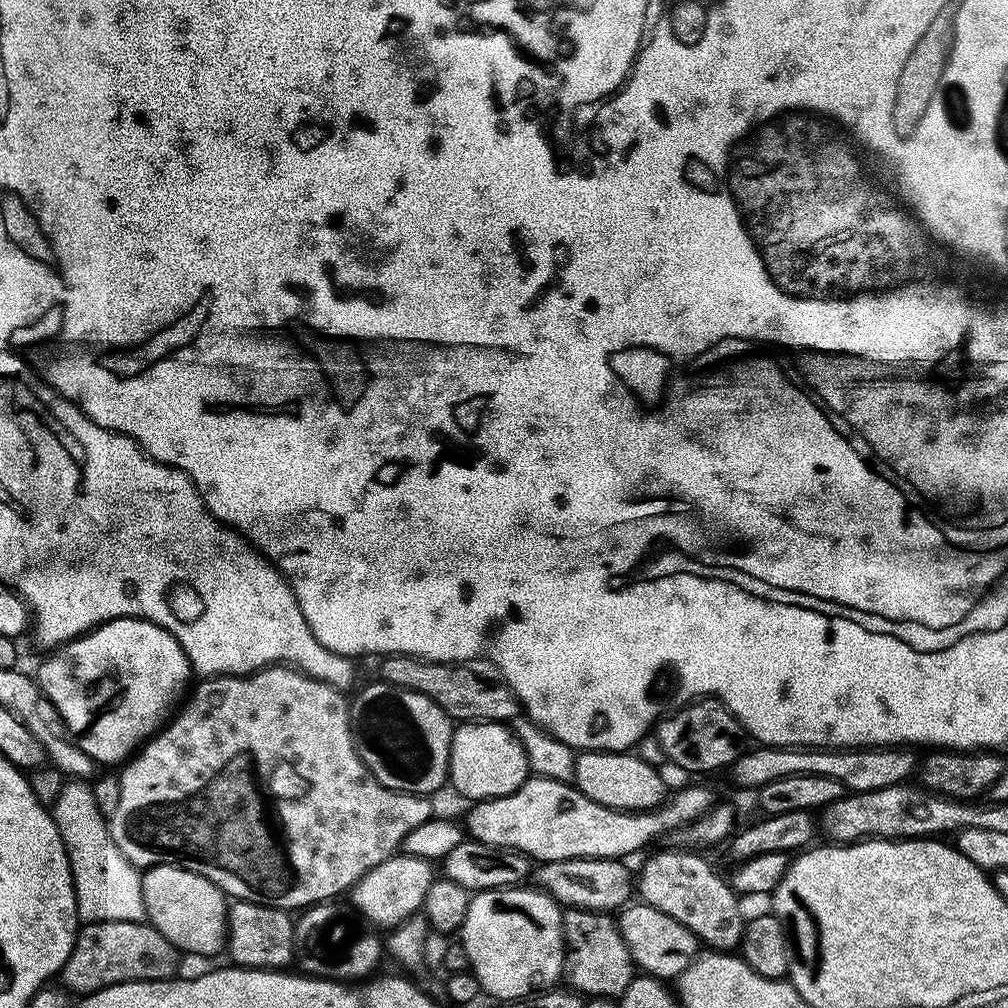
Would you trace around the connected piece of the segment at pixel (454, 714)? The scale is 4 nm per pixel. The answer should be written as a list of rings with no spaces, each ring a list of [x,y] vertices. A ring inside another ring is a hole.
[[[386,656],[379,661],[383,683],[395,688],[411,688],[428,696],[456,722],[512,722],[522,712],[522,705],[512,689],[504,683],[491,663],[477,658],[471,663],[433,664],[424,663],[416,656]]]

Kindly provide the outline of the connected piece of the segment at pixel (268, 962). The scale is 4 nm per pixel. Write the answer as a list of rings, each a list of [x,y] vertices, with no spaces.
[[[249,900],[229,903],[226,952],[237,967],[285,969],[287,963],[295,959],[294,928],[293,917],[283,908],[271,908]]]

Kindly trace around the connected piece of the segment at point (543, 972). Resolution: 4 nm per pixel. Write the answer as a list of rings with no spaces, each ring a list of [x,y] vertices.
[[[517,886],[515,888],[495,888],[494,890],[486,890],[485,892],[475,893],[469,899],[468,909],[466,910],[466,918],[464,925],[458,929],[459,943],[464,945],[466,954],[468,955],[468,966],[471,972],[475,974],[480,983],[479,995],[484,996],[488,1000],[493,1000],[496,1006],[503,1006],[506,1002],[514,1002],[515,1000],[525,1000],[531,996],[543,996],[545,991],[553,987],[552,984],[557,979],[561,979],[564,970],[564,913],[561,905],[557,904],[555,900],[546,892],[540,891],[535,886]]]

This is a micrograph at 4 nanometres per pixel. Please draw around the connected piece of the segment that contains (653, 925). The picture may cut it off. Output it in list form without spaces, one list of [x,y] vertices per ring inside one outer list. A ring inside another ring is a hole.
[[[632,902],[619,913],[618,923],[622,938],[632,952],[632,962],[641,973],[657,978],[678,978],[701,951],[702,945],[696,936],[681,922],[675,921],[654,906]],[[621,915],[621,916],[620,916]]]

